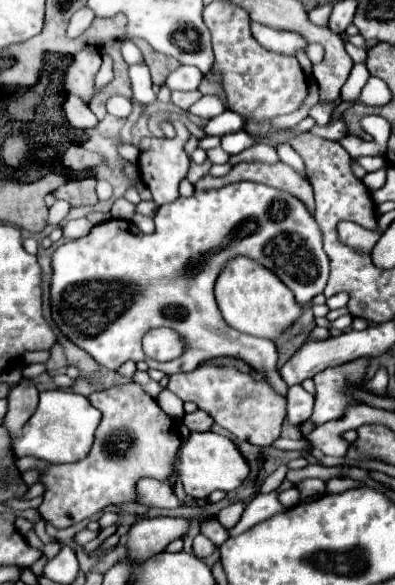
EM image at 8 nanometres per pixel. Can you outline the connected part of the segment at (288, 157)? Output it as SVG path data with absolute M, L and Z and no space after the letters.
M278 144L276 150L278 150L278 156L280 156L282 162L290 164L292 168L296 168L298 172L304 174L304 162L302 162L302 158L296 154L296 150L290 144Z

